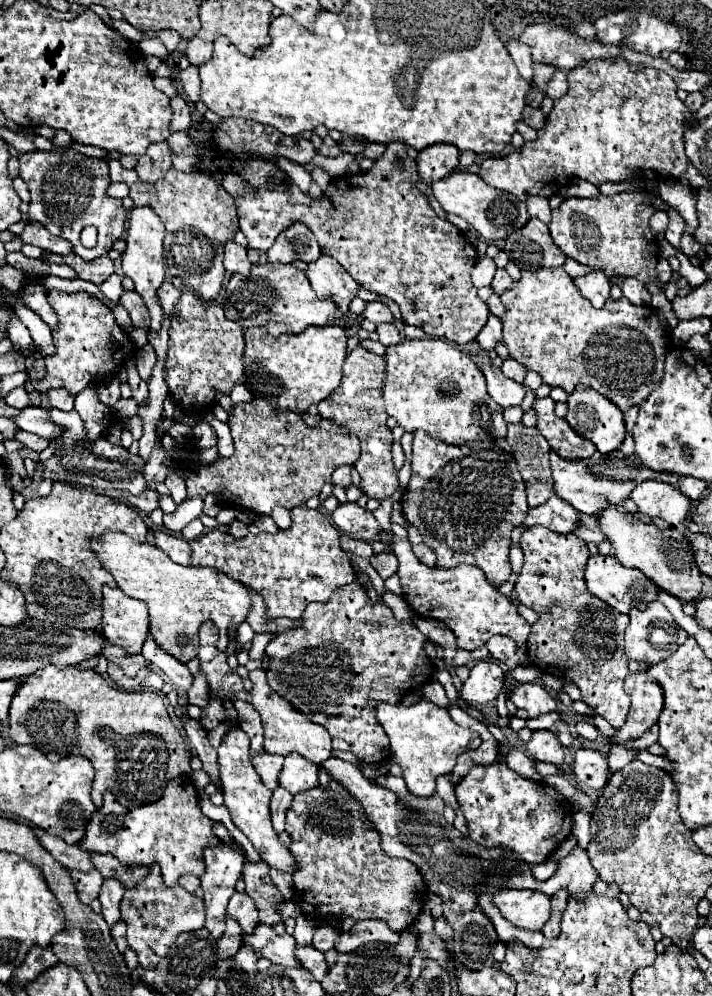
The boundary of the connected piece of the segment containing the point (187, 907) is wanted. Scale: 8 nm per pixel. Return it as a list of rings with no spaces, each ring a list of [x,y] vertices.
[[[157,864],[149,866],[149,874],[141,882],[141,886],[127,890],[121,900],[121,918],[127,924],[127,942],[129,948],[137,952],[139,964],[143,968],[155,968],[181,932],[199,930],[205,924],[203,900],[199,896],[185,892],[181,886],[169,888],[165,884],[153,892],[153,884],[163,884]]]

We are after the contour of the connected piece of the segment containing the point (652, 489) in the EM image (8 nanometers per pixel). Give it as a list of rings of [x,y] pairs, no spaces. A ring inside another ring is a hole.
[[[655,480],[635,486],[635,490],[631,492],[631,500],[637,504],[641,514],[651,518],[659,516],[673,526],[685,522],[691,506],[691,500],[677,486]]]

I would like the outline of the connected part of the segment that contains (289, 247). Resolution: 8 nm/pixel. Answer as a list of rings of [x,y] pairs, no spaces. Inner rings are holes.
[[[293,222],[289,230],[283,230],[275,244],[267,252],[269,262],[281,262],[289,264],[293,260],[303,260],[303,262],[313,262],[321,256],[319,242],[315,234],[303,222]]]

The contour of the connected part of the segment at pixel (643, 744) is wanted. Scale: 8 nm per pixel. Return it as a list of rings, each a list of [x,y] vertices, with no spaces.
[[[655,724],[655,726],[651,726],[651,730],[647,730],[641,738],[631,740],[631,742],[625,742],[623,746],[625,746],[625,748],[639,748],[639,750],[643,750],[643,748],[649,748],[651,744],[655,744],[657,738],[659,738],[659,726]]]

